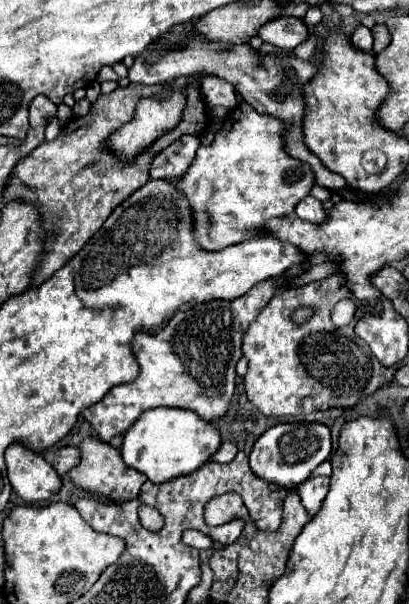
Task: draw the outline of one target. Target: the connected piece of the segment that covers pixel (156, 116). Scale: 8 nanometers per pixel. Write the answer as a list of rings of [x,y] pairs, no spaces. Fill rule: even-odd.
[[[179,78],[179,80],[171,82],[171,84],[175,84],[175,86],[173,86],[175,92],[173,92],[169,98],[165,98],[165,100],[157,100],[157,98],[145,98],[145,100],[141,100],[141,102],[137,104],[137,112],[135,112],[133,120],[131,120],[129,124],[121,126],[119,132],[113,132],[113,134],[109,136],[109,140],[107,140],[107,142],[109,142],[109,148],[113,148],[113,150],[119,154],[121,160],[131,160],[135,154],[139,154],[141,150],[149,148],[149,144],[153,144],[153,140],[159,138],[163,132],[175,128],[175,124],[177,124],[179,118],[181,118],[183,104],[185,104],[185,96],[181,94],[185,82],[187,82],[187,78]]]

